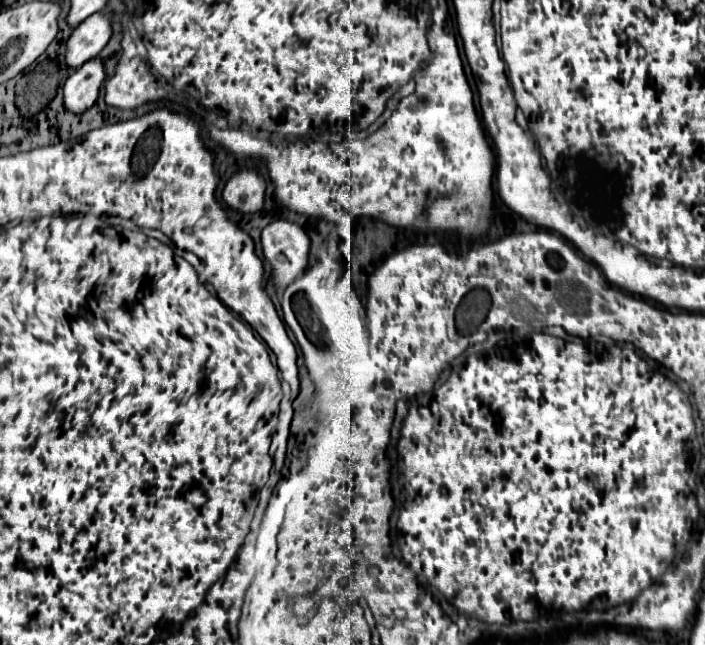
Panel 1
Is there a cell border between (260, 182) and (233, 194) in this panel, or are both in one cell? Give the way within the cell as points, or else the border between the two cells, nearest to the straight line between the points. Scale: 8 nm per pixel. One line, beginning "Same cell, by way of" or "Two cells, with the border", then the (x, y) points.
Same cell, by way of (245, 183)

